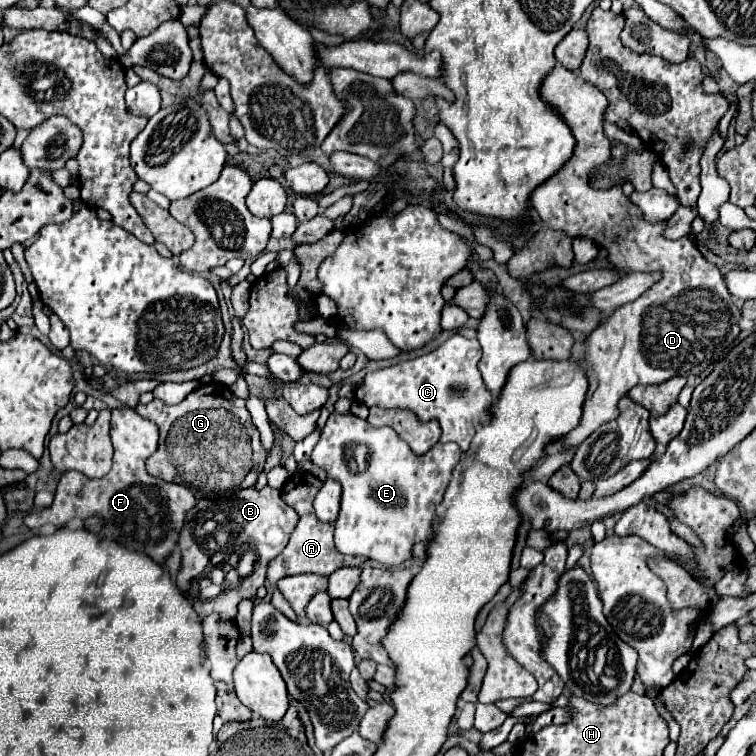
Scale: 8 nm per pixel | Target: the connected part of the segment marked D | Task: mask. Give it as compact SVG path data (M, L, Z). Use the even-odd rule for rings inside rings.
M556 64L556 70L548 74L548 78L542 84L542 98L554 106L568 126L572 128L572 134L576 138L576 148L570 158L570 162L552 178L548 178L546 184L538 186L530 198L532 208L540 214L540 218L550 226L558 228L570 238L588 238L596 246L604 248L608 252L608 262L610 268L624 278L626 274L632 272L660 272L660 280L654 282L638 300L624 304L616 308L610 316L606 316L584 340L586 352L582 356L584 364L590 364L592 372L598 376L598 388L596 392L584 402L584 414L580 424L564 434L560 438L560 444L564 450L574 450L590 432L594 432L602 422L610 422L612 418L620 416L618 402L622 396L626 396L636 384L660 384L666 382L674 376L688 376L688 374L700 374L704 372L710 364L722 360L728 350L734 348L736 338L740 334L740 308L732 302L732 296L724 284L724 278L718 270L716 264L708 262L702 252L696 248L696 242L690 236L684 236L682 240L666 240L664 238L664 228L666 222L648 222L638 210L636 204L622 192L620 184L614 184L602 192L594 192L590 184L590 176L594 174L596 168L606 166L612 160L612 142L604 134L604 114L608 110L608 100L606 96L590 86L588 82L582 82L578 72L570 72L564 66Z

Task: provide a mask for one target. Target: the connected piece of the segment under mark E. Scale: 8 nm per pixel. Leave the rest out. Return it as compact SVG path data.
M332 412L328 416L326 426L320 432L320 440L314 446L310 460L322 470L326 470L328 478L342 484L342 508L334 532L336 548L342 554L362 554L386 566L398 566L404 560L412 558L412 546L418 542L426 542L434 536L432 522L436 506L442 502L442 496L450 484L450 476L460 458L462 452L454 442L438 442L426 454L416 456L390 426L374 428L354 414Z

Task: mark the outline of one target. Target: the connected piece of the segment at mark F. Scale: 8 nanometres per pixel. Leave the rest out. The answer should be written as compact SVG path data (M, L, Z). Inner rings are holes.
M130 408L112 410L110 438L114 444L114 464L112 470L98 480L86 478L78 472L66 472L54 494L50 508L34 510L24 518L24 524L30 530L40 530L44 524L64 528L70 520L80 518L100 518L104 520L102 534L116 540L128 550L142 552L154 562L164 566L166 558L178 548L180 530L186 522L186 514L196 506L194 494L174 482L164 482L146 472L146 460L158 448L158 426Z

